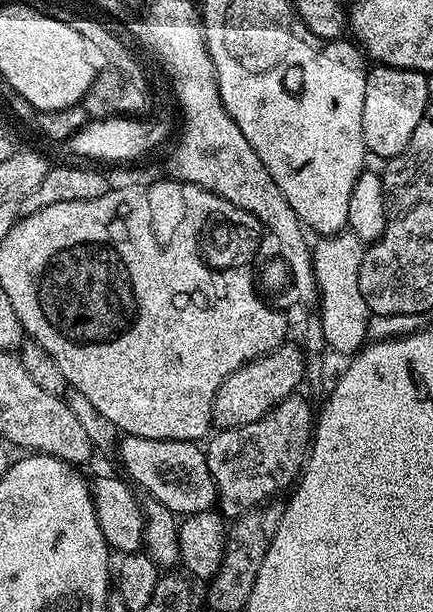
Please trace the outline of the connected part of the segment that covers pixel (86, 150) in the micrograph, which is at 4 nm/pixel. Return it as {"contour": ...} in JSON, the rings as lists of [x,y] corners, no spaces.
{"contour":[[[168,98],[164,108],[156,114],[149,116],[123,116],[115,115],[102,119],[93,119],[74,133],[66,141],[70,153],[80,157],[80,160],[106,160],[108,162],[124,162],[142,157],[144,154],[156,149],[166,141],[176,124],[172,119],[178,116],[177,103]]]}

